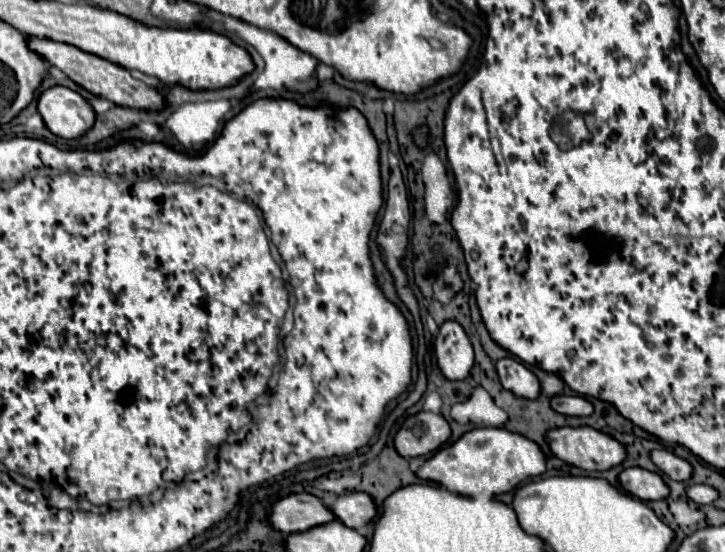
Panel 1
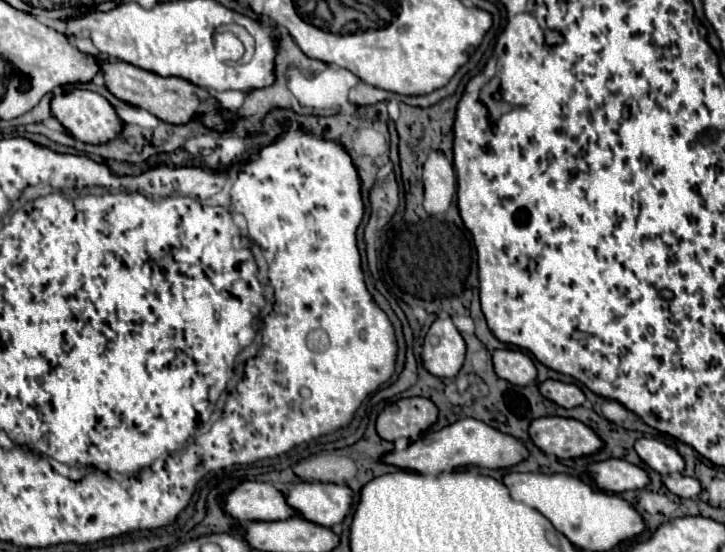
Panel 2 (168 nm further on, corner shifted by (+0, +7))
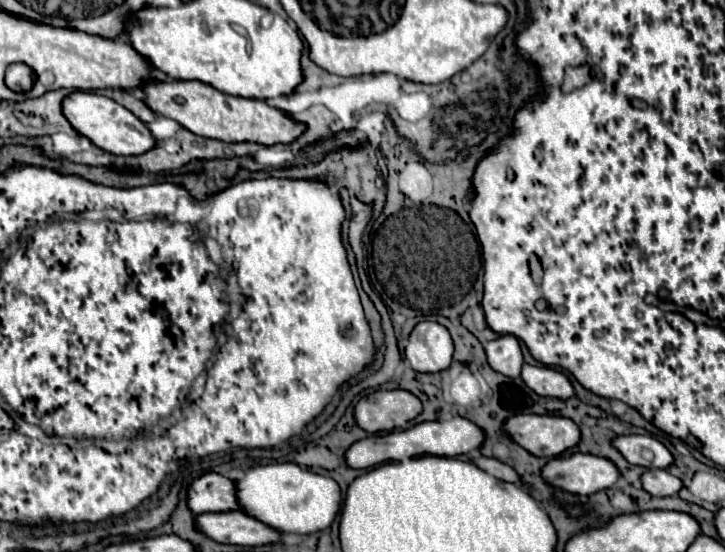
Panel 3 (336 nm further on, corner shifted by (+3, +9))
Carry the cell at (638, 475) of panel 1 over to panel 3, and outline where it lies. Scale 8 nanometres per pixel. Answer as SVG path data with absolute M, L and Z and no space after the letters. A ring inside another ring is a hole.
M576 452L566 458L548 460L542 468L542 478L546 484L562 492L588 496L610 488L620 478L620 474L610 460Z

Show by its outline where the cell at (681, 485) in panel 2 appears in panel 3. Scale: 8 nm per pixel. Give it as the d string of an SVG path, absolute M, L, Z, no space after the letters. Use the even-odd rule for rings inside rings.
M656 468L646 470L640 476L640 482L642 488L652 496L674 496L682 488L682 482L676 476L672 476L668 470L656 470Z

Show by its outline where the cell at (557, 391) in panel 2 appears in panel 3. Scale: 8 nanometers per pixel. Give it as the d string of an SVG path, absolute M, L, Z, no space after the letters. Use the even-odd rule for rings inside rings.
M524 364L522 380L526 382L526 386L530 390L534 390L540 396L552 396L552 398L560 398L560 400L574 396L574 388L572 388L570 380L554 368Z

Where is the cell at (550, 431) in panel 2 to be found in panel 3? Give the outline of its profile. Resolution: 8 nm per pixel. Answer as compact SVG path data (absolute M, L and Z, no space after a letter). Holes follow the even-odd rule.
M516 414L502 424L502 430L534 456L554 458L580 442L578 426L560 416Z

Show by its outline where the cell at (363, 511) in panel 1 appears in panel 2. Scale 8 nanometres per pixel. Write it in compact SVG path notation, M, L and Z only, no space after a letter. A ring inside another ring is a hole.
M305 482L295 484L285 492L287 504L293 506L305 520L317 522L321 526L335 526L343 522L353 506L353 490L339 484Z

